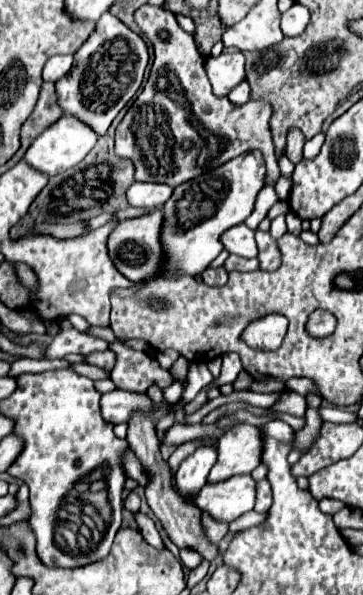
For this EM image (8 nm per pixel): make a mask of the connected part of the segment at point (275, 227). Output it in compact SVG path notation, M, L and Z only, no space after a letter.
M278 216L274 220L272 220L269 233L270 235L278 240L285 234L287 231L287 226L286 226L286 221L285 221L285 216Z

